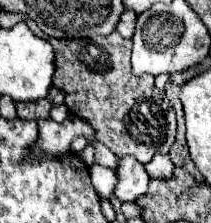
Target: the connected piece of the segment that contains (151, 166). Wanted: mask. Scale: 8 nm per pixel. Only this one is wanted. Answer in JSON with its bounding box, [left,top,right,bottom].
[145,154,173,178]

